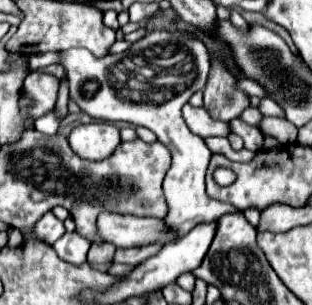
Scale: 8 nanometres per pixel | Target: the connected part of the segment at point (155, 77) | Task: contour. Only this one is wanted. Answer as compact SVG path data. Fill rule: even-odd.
M167 29L147 31L145 37L135 41L131 45L131 49L123 53L123 59L119 55L95 57L93 53L89 53L85 49L69 49L69 51L63 51L62 53L47 52L30 56L29 67L31 71L43 69L51 64L59 64L65 67L69 87L71 87L71 97L75 99L75 103L79 105L81 111L89 113L95 119L103 119L103 121L111 121L111 123L125 121L125 123L131 123L131 125L147 127L171 151L173 165L171 165L171 169L165 177L165 183L163 183L165 199L167 199L167 205L169 205L169 213L167 213L165 221L171 227L177 229L179 237L189 233L189 229L193 229L199 223L215 221L215 217L221 217L221 213L237 213L237 207L227 205L227 203L225 205L221 205L221 203L215 205L215 199L207 197L203 175L207 173L211 151L201 137L197 137L195 133L189 131L189 127L185 125L185 119L181 117L181 107L191 99L191 95L195 91L205 87L205 81L207 81L207 75L209 75L209 51L199 37L189 39L183 33L173 33L173 31L167 31ZM111 69L115 69L115 85L127 85L127 91L119 91L117 87L111 85L111 79L109 79Z

